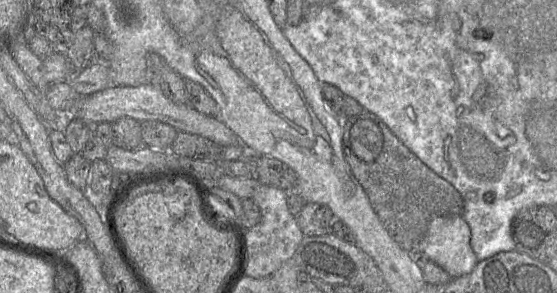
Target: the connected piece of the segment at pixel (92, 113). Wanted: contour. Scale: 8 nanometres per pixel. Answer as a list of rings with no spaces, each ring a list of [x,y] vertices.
[[[147,82],[139,86],[113,86],[106,90],[92,93],[80,98],[70,110],[56,110],[56,128],[50,130],[64,131],[66,125],[74,118],[90,123],[113,123],[121,118],[133,118],[140,122],[159,121],[171,125],[178,132],[186,132],[205,137],[221,147],[240,145],[238,136],[219,118],[198,112],[191,104],[178,104],[167,97],[162,89]]]

